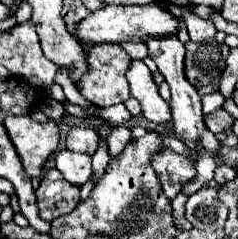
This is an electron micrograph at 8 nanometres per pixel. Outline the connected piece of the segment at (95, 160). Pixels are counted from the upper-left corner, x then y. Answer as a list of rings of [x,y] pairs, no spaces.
[[[100,137],[100,143],[98,143],[98,149],[96,153],[92,155],[92,171],[94,171],[94,183],[102,177],[106,165],[108,165],[110,157],[108,157],[108,143]]]

